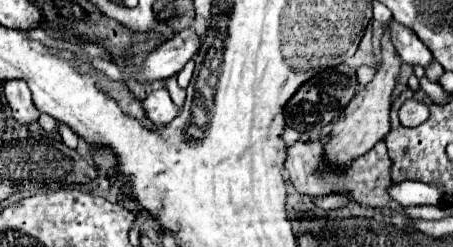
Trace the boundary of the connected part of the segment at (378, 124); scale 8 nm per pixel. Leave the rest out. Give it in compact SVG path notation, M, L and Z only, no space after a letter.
M385 28L385 34L381 36L381 62L377 66L373 80L351 98L349 106L341 112L339 120L333 124L331 138L325 144L325 158L331 160L331 164L347 166L351 160L355 160L355 156L369 152L379 140L385 138L385 134L389 132L391 94L399 80L399 70L401 70L401 60L399 60L399 54L395 52L395 46L391 42L389 28Z

